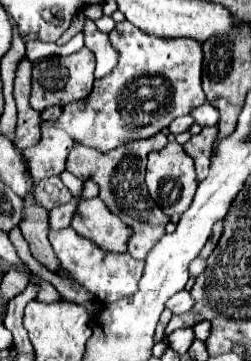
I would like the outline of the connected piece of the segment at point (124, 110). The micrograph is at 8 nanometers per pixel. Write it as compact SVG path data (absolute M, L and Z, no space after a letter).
M127 20L119 22L109 32L109 38L119 50L119 64L115 70L95 80L95 88L85 102L67 104L55 122L43 122L41 142L23 150L36 183L64 171L73 140L109 152L125 140L157 134L161 128L167 128L175 116L185 116L189 108L205 102L201 90L203 52L197 40L157 40L155 36L145 36Z

